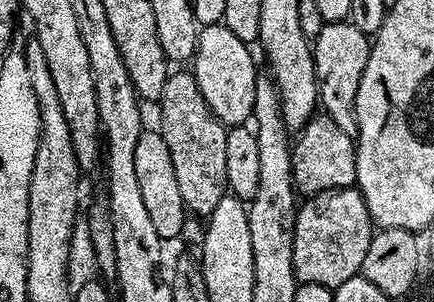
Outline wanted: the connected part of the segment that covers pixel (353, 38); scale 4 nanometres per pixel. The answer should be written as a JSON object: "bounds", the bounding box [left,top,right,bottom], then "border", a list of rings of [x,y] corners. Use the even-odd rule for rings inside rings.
{"bounds":[313,21,367,134],"border":[[[327,21],[323,31],[313,41],[313,62],[319,75],[321,88],[321,107],[324,116],[330,117],[332,128],[344,133],[356,134],[355,111],[353,100],[355,89],[359,87],[359,75],[363,75],[365,54],[367,52],[366,38],[350,21]]]}

